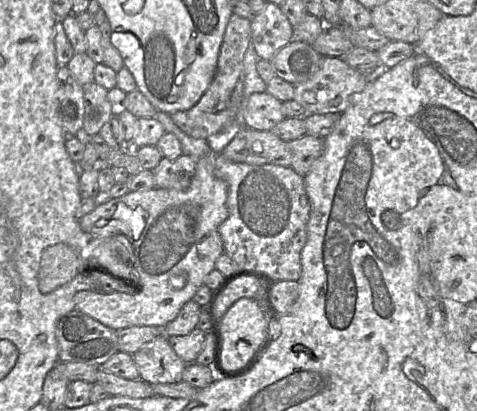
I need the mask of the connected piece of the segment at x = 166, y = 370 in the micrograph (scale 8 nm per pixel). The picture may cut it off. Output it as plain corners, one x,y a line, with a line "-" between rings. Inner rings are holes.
165,334
158,335
133,354
140,379
149,384
183,381
186,363
176,354

